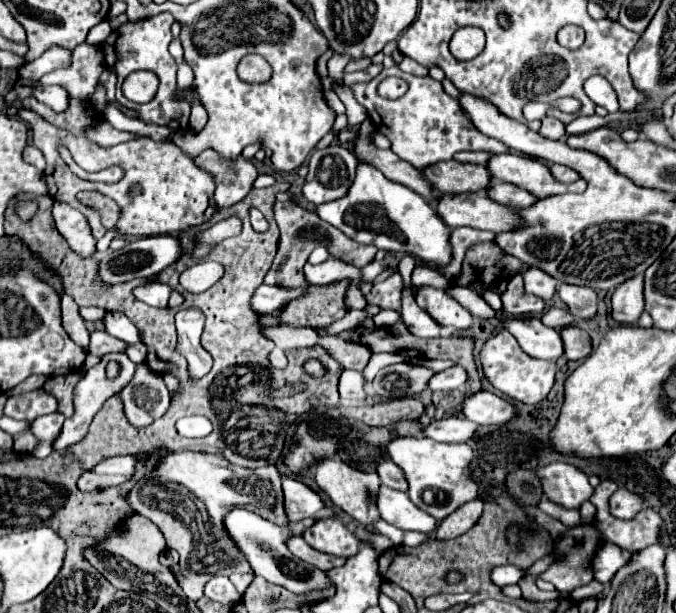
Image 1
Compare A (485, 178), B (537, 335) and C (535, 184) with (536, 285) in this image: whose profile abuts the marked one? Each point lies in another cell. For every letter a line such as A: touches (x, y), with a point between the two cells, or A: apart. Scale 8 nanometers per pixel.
A: apart
B: apart
C: apart

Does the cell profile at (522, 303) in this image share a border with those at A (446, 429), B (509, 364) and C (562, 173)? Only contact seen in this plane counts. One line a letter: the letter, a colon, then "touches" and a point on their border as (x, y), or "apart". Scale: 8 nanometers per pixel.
A: apart
B: apart
C: apart

